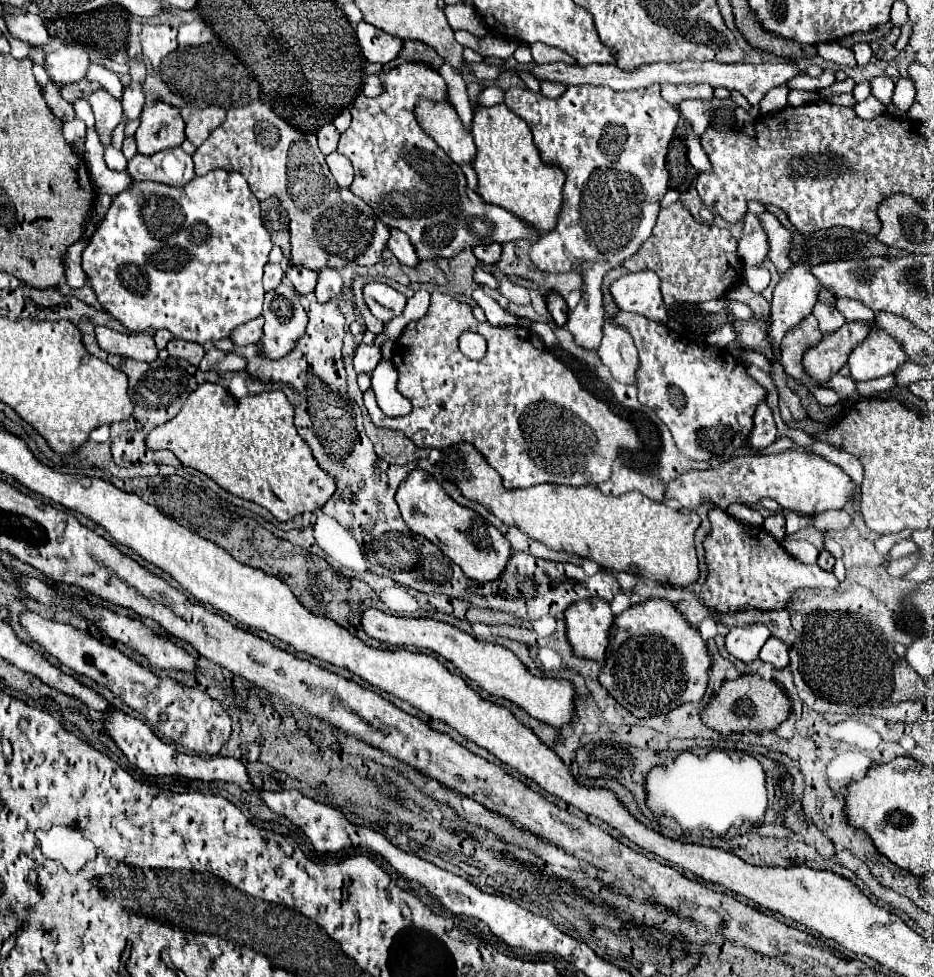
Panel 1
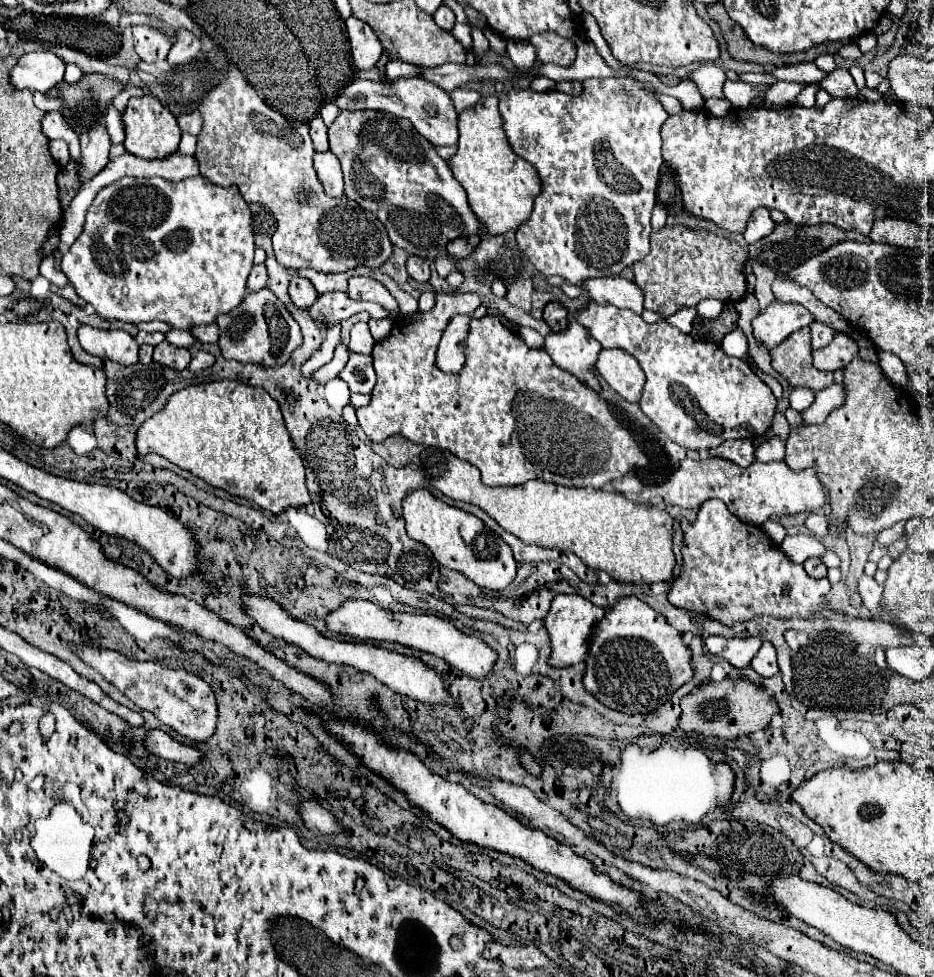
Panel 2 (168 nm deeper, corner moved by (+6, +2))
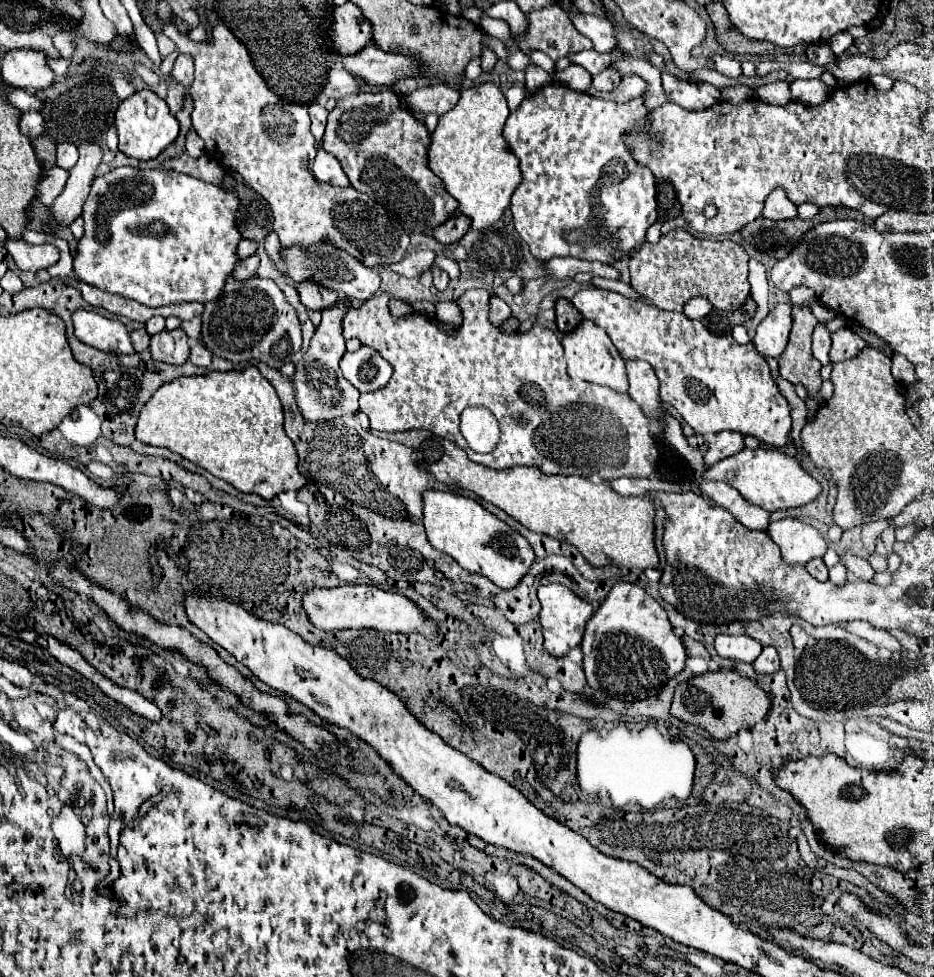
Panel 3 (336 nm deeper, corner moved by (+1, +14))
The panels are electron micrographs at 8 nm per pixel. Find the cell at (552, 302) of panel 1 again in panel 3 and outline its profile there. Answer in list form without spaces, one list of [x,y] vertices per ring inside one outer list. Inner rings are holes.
[[[559,298],[559,300],[557,300],[555,310],[557,310],[557,328],[559,328],[563,334],[573,332],[573,330],[583,322],[581,312],[579,312],[569,300],[565,300],[565,298]]]

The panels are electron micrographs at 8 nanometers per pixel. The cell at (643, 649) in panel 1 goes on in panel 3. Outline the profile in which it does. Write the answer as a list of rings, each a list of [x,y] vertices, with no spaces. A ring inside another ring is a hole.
[[[615,582],[589,618],[581,640],[583,670],[593,690],[635,702],[661,692],[669,678],[685,668],[685,648],[667,620],[667,612],[639,586]]]

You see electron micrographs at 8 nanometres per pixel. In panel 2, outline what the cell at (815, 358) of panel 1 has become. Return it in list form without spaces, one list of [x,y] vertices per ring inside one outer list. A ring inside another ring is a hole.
[[[836,334],[834,340],[822,348],[822,350],[814,350],[812,352],[812,358],[814,358],[814,366],[818,370],[838,370],[838,368],[844,368],[852,362],[854,354],[858,354],[858,346],[856,342],[846,336],[846,334]]]

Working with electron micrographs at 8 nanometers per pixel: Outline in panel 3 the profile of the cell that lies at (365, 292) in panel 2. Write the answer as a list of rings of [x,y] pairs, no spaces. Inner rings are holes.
[[[313,244],[313,248],[297,248],[297,246],[281,248],[279,254],[287,268],[287,276],[295,284],[313,280],[323,288],[335,290],[347,298],[357,298],[357,300],[369,300],[379,290],[379,274],[373,268],[363,266],[357,258],[349,256],[345,250],[333,248],[333,244]]]

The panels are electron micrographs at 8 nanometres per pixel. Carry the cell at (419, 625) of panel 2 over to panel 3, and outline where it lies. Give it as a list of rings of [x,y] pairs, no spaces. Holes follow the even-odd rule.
[[[337,586],[337,588],[313,588],[301,598],[301,606],[313,626],[323,632],[345,628],[375,628],[387,632],[421,632],[425,636],[437,634],[437,624],[427,620],[421,610],[401,594],[385,592],[375,586]]]

